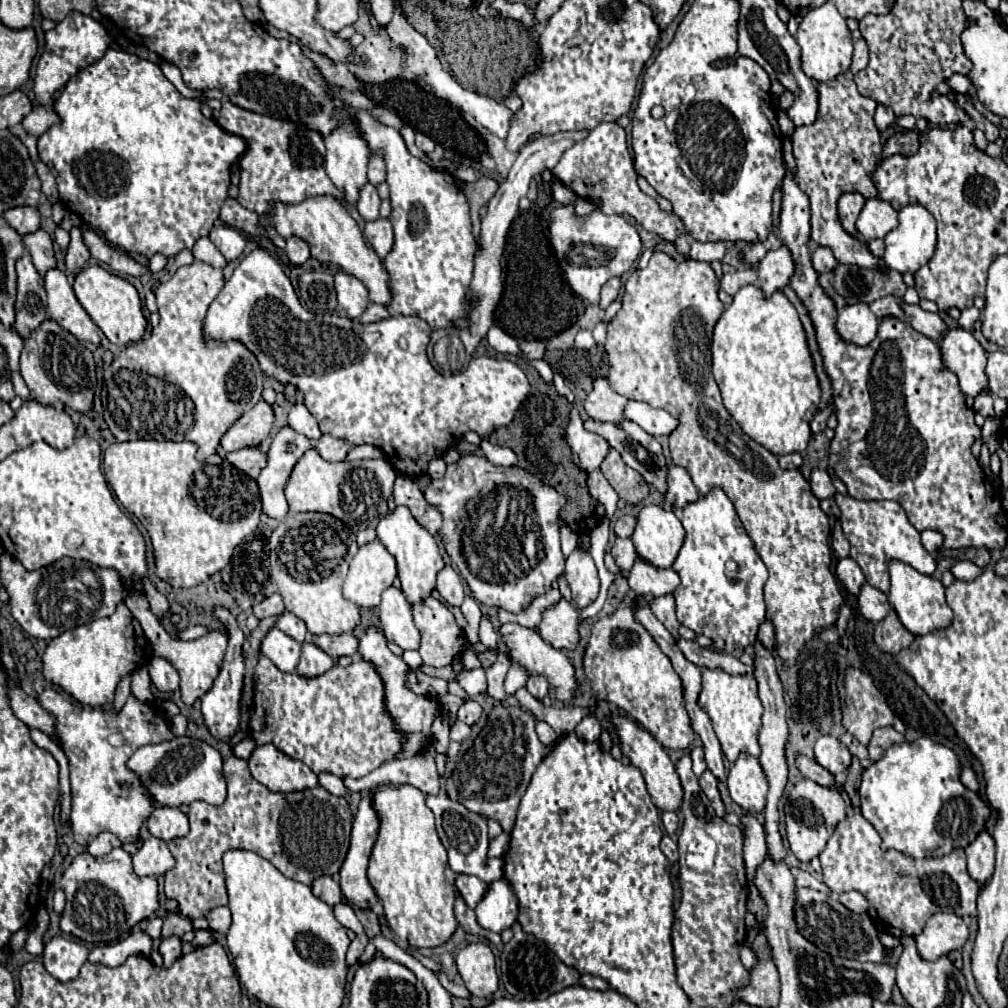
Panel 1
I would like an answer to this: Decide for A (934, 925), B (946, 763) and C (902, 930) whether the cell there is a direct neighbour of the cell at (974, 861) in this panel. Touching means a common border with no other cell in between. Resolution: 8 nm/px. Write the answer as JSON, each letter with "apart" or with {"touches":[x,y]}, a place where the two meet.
{"A":"apart","B":{"touches":[975,839]},"C":{"touches":[968,872]}}

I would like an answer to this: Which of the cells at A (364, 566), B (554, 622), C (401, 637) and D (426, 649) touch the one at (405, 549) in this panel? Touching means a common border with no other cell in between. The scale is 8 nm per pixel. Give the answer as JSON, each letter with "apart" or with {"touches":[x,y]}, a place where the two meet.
{"A":{"touches":[390,553]},"B":"apart","C":{"touches":[405,596]},"D":{"touches":[421,599]}}

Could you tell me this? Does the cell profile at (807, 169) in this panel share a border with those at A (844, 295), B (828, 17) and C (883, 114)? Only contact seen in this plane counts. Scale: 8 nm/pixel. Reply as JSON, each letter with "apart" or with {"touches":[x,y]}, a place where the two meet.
{"A":{"touches":[859,266]},"B":{"touches":[832,78]},"C":{"touches":[874,120]}}

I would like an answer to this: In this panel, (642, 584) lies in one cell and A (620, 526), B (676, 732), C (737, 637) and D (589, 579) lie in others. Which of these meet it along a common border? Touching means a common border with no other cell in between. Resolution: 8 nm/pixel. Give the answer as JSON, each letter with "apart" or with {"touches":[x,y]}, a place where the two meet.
{"A":"apart","B":{"touches":[641,594]},"C":{"touches":[679,578]},"D":"apart"}

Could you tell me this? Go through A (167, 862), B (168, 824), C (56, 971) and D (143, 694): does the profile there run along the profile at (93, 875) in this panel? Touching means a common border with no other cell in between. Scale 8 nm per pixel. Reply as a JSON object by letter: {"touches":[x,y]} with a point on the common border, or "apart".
{"A":{"touches":[135,871]},"B":"apart","C":{"touches":[75,938]},"D":"apart"}

